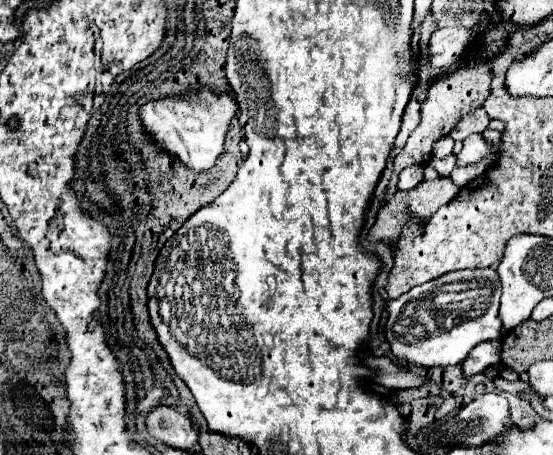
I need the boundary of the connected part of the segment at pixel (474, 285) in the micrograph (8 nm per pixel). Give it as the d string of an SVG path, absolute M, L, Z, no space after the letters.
M476 268L476 270L458 270L424 282L410 292L402 294L396 300L388 300L388 322L386 338L392 344L392 354L404 364L418 366L450 366L461 364L474 344L500 338L502 322L498 318L498 300L500 300L500 278L496 268Z

